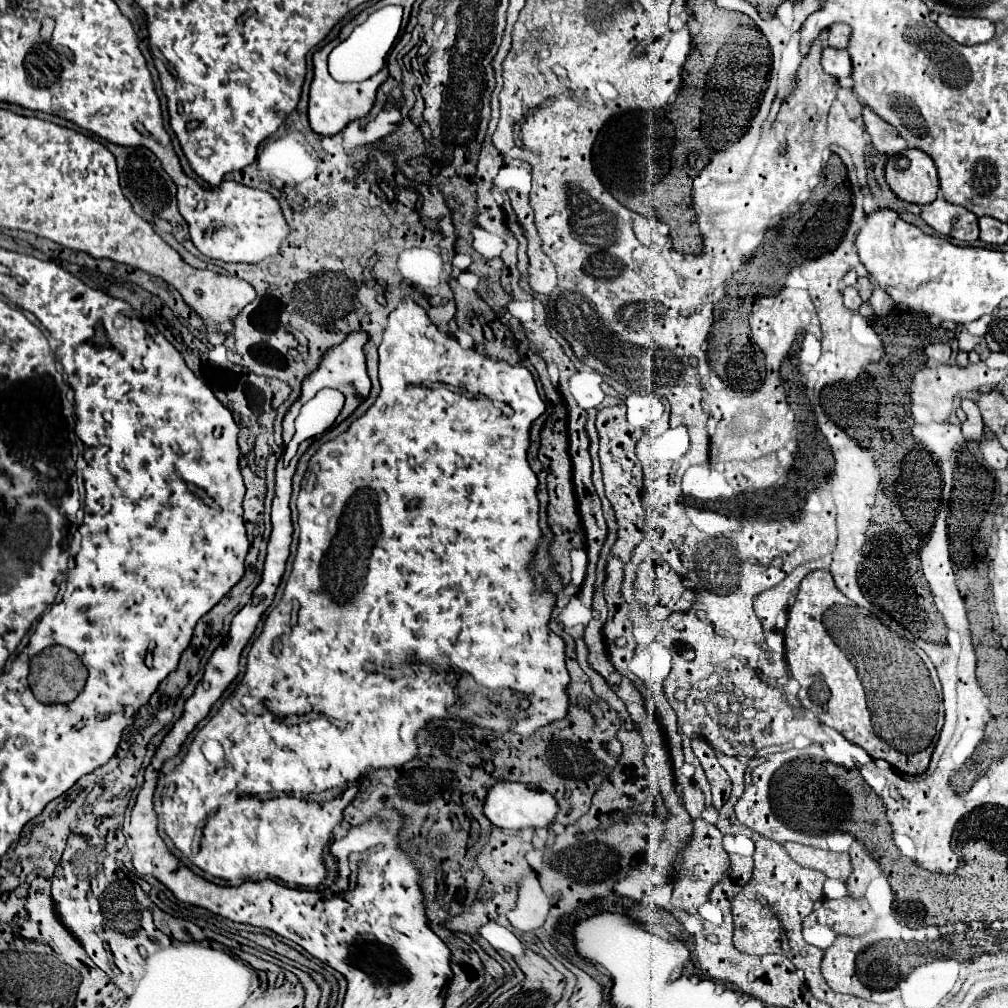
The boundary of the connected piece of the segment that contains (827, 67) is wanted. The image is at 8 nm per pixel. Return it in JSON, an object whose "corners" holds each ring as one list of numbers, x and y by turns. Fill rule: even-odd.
{"corners":[[823,48,821,52,821,66,827,74,835,78,845,78,851,74,851,58,847,50,837,50,837,48]]}

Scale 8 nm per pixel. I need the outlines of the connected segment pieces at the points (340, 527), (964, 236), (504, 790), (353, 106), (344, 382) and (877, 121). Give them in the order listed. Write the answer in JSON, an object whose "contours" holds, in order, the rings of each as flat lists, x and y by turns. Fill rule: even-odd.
{"contours":[[[405,296,405,298,399,302,399,306,389,314,387,328,383,330,383,342,381,342,381,346,379,346,379,382,381,382,381,394,379,394,379,398,375,400,375,404,373,404,361,418,357,418,343,434,339,434,335,440,325,442,325,444,311,456,307,474,305,474,305,478,303,478,303,482,301,482,301,492,299,492,299,498,297,498,297,512,299,512,299,528,301,528,301,536,299,536,299,548,297,548,297,556,295,556,295,562,293,562,293,570,291,570,291,576,289,576,289,580,287,580,287,584,285,584,283,598,281,598,279,606,273,608,273,610,269,612,269,616,265,618,263,632,261,632,261,636,253,642,253,645,251,646,252,652,249,652,249,656,251,656,251,654,257,654,257,652,269,653,268,649,271,648,271,653,273,653,273,648,278,648,278,658,275,655,275,661,277,661,275,680,273,680,273,682,269,680,269,672,267,672,267,666,265,666,265,676,261,674,261,680,255,680,255,682,259,682,261,686,259,686,259,684,253,686,251,696,245,698,245,702,249,702,249,704,253,704,253,702,257,702,257,700,263,702,261,708,255,708,255,706,249,706,249,708,247,708,247,704,245,704,243,712,239,712,239,710,233,708,230,700,227,700,221,707,221,710,219,710,219,712,217,712,217,714,215,714,215,716,213,716,213,718,211,718,211,720,195,734,195,738,193,738,193,742,191,742,191,746,189,746,189,752,185,754,185,758,181,760,181,764,177,764,175,770,171,770,171,772,165,774,167,782,173,782,173,784,175,784,175,794,173,794,172,800,163,802,162,804,163,810,161,816,163,816,163,822,165,822,165,832,167,832,167,836,173,840,173,844,175,844,175,846,177,846,177,848,179,848,179,850,181,850,181,852,183,852,197,868,209,872,211,876,229,880,229,882,235,882,237,878,241,878,241,880,243,880,243,878,245,878,245,880,279,878,279,880,287,882,287,884,297,884,297,886,305,886,305,888,311,888,311,890,313,890,313,888,319,888,319,886,325,882,325,874,327,874,325,862,323,862,323,848,329,844,329,840,331,840,331,836,333,836,333,828,335,828,337,824,341,824,341,820,343,820,343,808,355,798,359,780,361,780,363,776,367,776,367,772,375,772,375,770,379,770,379,768,403,766,403,764,407,764,409,760,413,760,413,758,415,758,415,752,417,752,417,734,419,734,419,730,427,728,427,724,429,724,431,720,451,718,451,716,449,716,449,710,451,710,451,706,459,700,459,696,457,696,457,680,459,680,457,670,471,674,471,676,475,678,475,682,477,682,479,686,487,688,491,694,493,694,495,690,499,690,499,688,509,688,509,690,515,692,515,698,517,698,517,708,513,710,513,718,517,718,517,726,507,726,507,720,503,718,503,714,473,716,473,718,471,718,471,724,473,724,473,726,489,728,489,730,495,730,495,732,515,732,515,734,521,734,521,736,533,736,535,730,539,730,539,728,543,728,543,726,547,726,547,724,551,724,551,722,555,722,555,720,567,718,567,712,569,712,569,696,567,696,569,672,567,672,567,668,565,668,565,640,563,640,561,636,557,636,555,632,551,632,551,628,549,628,551,612,553,612,553,606,555,606,555,592,551,592,551,588,549,588,547,584,537,584,537,582,535,582,535,572,533,572,533,562,535,562,535,554,537,554,539,542,541,542,541,538,543,538,543,532,541,532,541,528,539,528,539,516,537,516,537,512,539,512,539,500,537,500,537,496,535,496,535,490,537,490,537,476,535,476,533,470,529,468,529,462,527,462,527,448,529,448,529,430,531,430,531,424,545,412,545,402,539,398,539,392,537,392,537,386,535,386,535,380,533,380,531,372,529,372,527,368,511,366,511,364,507,364,507,362,503,362,503,360,493,360,491,356,483,356,483,354,479,354,475,348,467,348,467,350,461,348,461,344,457,342,457,338,443,334,443,332,431,322,431,318,427,316,427,312,425,312,419,304,415,304,415,302,411,300,411,296],[495,402,505,402,507,406,513,408,513,414,511,414,511,416,503,414,501,408,495,406],[425,660,431,660,435,666,425,664],[307,712,323,712,325,716,329,716,329,718,333,718,333,720,339,720,339,722,343,722,345,726,339,728,335,722,327,720,325,716,315,718,315,720,309,720,309,722,285,722,285,718,289,718,289,716,299,716,299,714,307,714],[343,786,345,786,345,792,343,792,341,798,325,800,325,802,321,802,321,804,317,804,317,798,311,798,311,794,323,794,323,796,325,796,329,790,333,790,333,788,343,788],[201,822,205,822,205,826,203,826,203,836,201,836,201,848,199,848,197,854,193,854,193,852,191,852,191,844,193,844,193,838,195,838,197,828,199,828]],[[937,198,931,204,921,208,921,218,939,234,957,238,957,240,977,240,979,238,979,218,967,208]],[[503,782,495,784,487,798,485,798,485,816,491,820,493,826,505,830,523,830,523,828,549,828,559,812,557,802,551,794,541,790,531,790,519,782]],[[339,38,331,40,329,44,325,44,321,50,317,50,313,54,313,66,315,66,315,78,311,82,311,92,309,92,309,122,311,128,321,134,321,136,333,136,337,132,341,132,349,122,363,118,373,102,375,102,375,92,377,88,387,80,387,68,383,68,381,72,377,72,375,76,367,78,361,84,341,84,337,80,333,80,327,72,327,54,339,44]],[[357,330,357,332,349,332,347,340,343,340,341,344,335,344,335,348,329,348,323,354,323,360,319,362,319,368,315,368,315,372,311,372,311,376,307,376,307,380,303,380,299,398,295,400,295,404,287,410,287,414,283,418,283,444,287,444,293,436,293,420,297,416,301,404,305,404,309,398,313,398,321,388,335,388,345,396,345,410,339,416,339,420,345,420,369,396,371,382,369,382,367,368,365,368,365,354,363,354,365,344,367,344,367,334,363,330]],[[863,108,863,122,865,122,867,134,871,136,871,144,879,152,885,152,891,156,891,154,897,154,907,148,907,142,899,136,899,132,895,128,891,128,891,124,887,124,879,116,875,116,875,112,871,112,869,108]]]}

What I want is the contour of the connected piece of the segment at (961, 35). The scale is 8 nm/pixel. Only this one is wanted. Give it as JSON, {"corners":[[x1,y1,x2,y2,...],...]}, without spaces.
{"corners":[[939,14,939,28,959,44,981,44,995,36,995,26,987,18,957,18,949,14]]}

